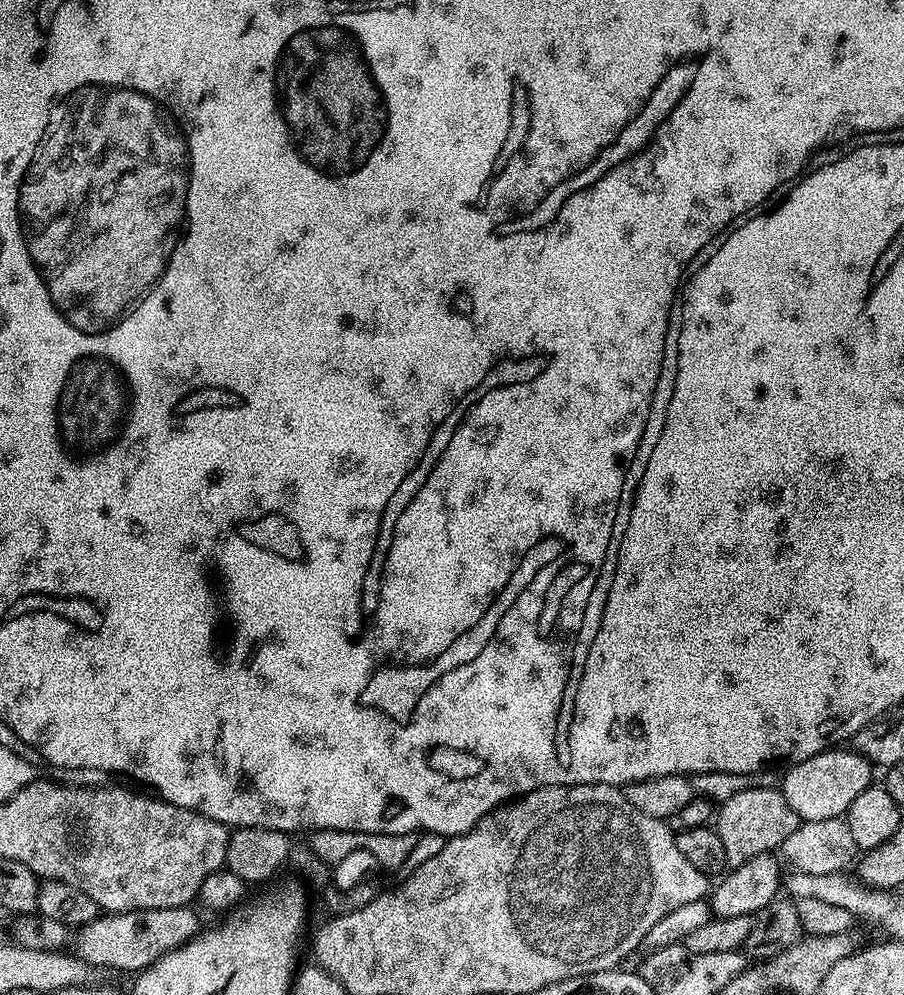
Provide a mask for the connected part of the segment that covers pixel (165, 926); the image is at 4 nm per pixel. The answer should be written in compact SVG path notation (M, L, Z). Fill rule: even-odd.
M195 907L159 908L145 912L101 914L94 922L83 924L74 936L74 955L97 970L113 968L116 972L139 974L160 956L181 948L201 931L200 916Z

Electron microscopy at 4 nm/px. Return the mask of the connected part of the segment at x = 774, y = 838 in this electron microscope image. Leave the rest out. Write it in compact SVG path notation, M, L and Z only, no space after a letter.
M775 788L743 790L721 803L714 816L714 827L718 838L722 838L729 869L742 866L751 856L775 853L801 822L800 816L790 810L783 791Z

